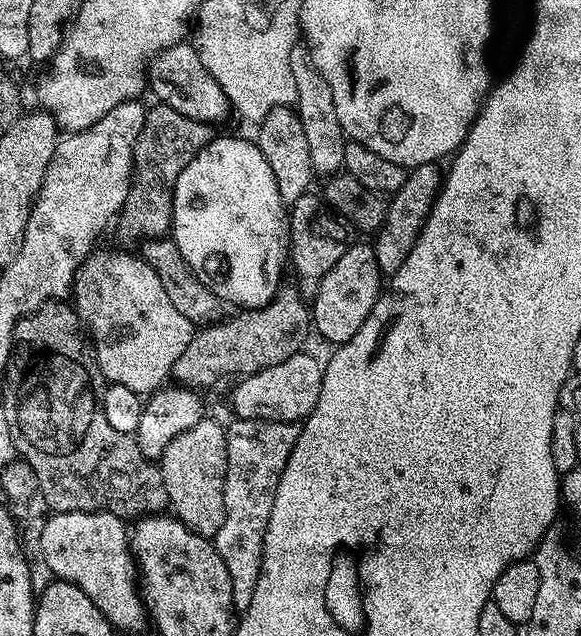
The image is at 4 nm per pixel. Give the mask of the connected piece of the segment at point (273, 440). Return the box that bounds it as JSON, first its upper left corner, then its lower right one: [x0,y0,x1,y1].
[213,418,300,614]

